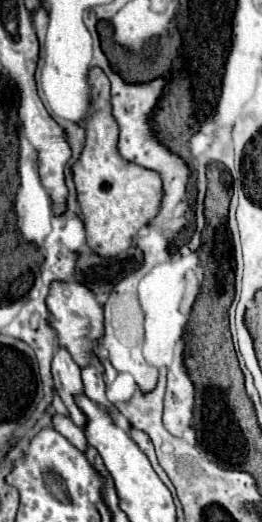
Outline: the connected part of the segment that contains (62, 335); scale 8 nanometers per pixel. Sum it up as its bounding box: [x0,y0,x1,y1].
[47,281,103,369]

